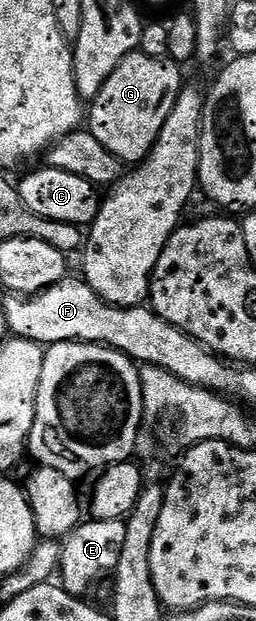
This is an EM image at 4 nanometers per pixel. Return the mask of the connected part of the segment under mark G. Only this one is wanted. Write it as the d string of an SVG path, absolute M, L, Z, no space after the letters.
M141 53L132 54L120 61L112 77L108 77L108 81L88 107L88 129L94 134L96 141L100 141L104 149L112 152L123 164L141 163L154 148L154 142L160 137L160 129L164 129L164 121L168 121L168 113L172 113L178 94L184 89L182 71L183 68L173 61L148 57Z

